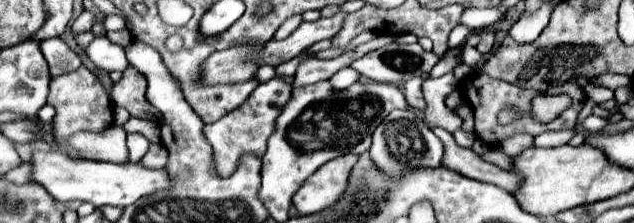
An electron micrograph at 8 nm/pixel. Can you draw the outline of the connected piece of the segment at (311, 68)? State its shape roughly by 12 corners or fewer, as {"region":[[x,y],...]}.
{"region":[[395,37],[373,41],[335,59],[309,55],[297,69],[293,87],[305,87],[331,79],[349,67],[355,57],[395,41]]}

